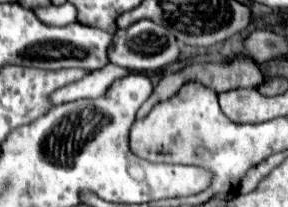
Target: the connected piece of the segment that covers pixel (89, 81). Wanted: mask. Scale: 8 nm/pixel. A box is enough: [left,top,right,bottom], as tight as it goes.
[49,64,129,106]

